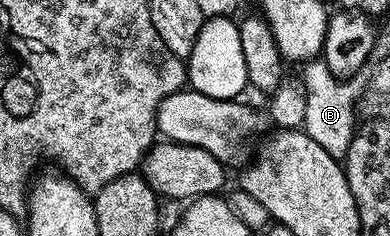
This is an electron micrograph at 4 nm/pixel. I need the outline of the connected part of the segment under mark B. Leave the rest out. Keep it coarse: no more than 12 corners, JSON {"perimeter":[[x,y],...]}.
{"perimeter":[[316,57],[301,67],[302,130],[334,159],[357,134],[360,92]]}

